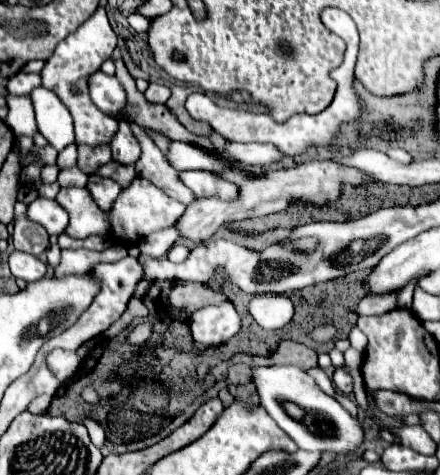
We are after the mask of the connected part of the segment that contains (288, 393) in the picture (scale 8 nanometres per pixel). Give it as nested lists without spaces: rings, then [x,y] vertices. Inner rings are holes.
[[[297,366],[255,368],[255,370],[251,370],[251,380],[255,382],[257,392],[261,396],[261,406],[301,450],[333,452],[333,454],[343,454],[343,456],[359,452],[363,438],[365,438],[361,420],[351,416],[335,398],[325,394],[305,370],[301,370]],[[285,402],[297,404],[301,410],[307,412],[309,418],[303,418],[303,420],[291,418],[283,408]]]

